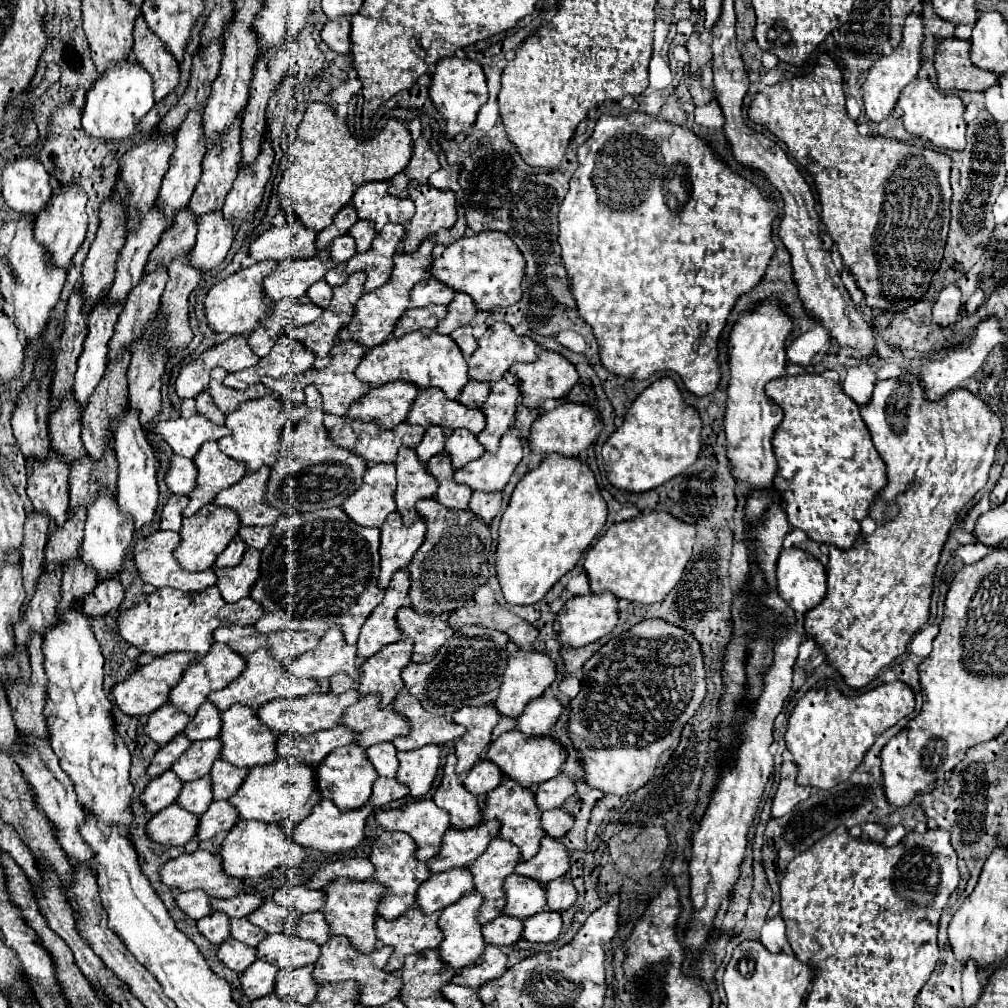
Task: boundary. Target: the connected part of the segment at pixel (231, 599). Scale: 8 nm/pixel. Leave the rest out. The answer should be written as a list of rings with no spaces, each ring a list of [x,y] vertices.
[[[248,549],[236,567],[226,567],[226,569],[216,569],[218,571],[218,589],[220,595],[226,603],[236,603],[242,597],[248,597],[252,585],[256,583],[260,575],[260,551]]]

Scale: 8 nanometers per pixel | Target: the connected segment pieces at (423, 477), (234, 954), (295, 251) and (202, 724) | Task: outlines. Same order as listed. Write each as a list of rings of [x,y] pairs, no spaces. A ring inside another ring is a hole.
[[[402,447],[398,451],[396,459],[398,467],[398,489],[396,489],[396,503],[398,511],[404,517],[404,525],[412,525],[418,519],[418,513],[414,511],[416,501],[434,497],[434,479],[426,475],[426,463],[422,463],[414,449]]]
[[[226,939],[220,949],[218,949],[218,959],[228,965],[232,971],[246,971],[246,967],[250,967],[250,963],[256,961],[256,947],[238,943],[236,939]]]
[[[300,221],[272,227],[250,243],[250,255],[256,261],[264,259],[310,259],[318,253],[314,247],[316,231],[304,227]]]
[[[206,701],[202,703],[202,707],[198,709],[196,717],[192,719],[192,723],[184,729],[184,735],[192,741],[198,739],[212,739],[218,737],[218,731],[222,731],[222,719],[220,719],[220,711],[214,707],[214,703]]]

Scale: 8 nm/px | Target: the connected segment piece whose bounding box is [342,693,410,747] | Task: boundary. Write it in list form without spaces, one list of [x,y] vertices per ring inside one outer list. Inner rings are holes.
[[[370,693],[360,697],[360,701],[346,709],[342,725],[358,733],[358,745],[370,747],[374,743],[392,741],[394,737],[408,735],[410,723],[398,715],[394,709],[380,707],[380,695]]]

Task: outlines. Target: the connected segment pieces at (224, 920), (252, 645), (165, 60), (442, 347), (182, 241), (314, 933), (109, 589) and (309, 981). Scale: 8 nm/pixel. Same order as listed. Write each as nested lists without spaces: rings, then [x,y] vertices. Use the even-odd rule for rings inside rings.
[[[214,911],[198,921],[198,929],[210,943],[220,945],[226,937],[230,937],[230,917],[222,915],[222,911]]]
[[[234,625],[234,627],[218,627],[218,631],[214,631],[214,639],[222,641],[226,645],[230,645],[236,653],[248,657],[252,655],[256,649],[266,645],[266,637],[260,631],[256,631],[254,625],[250,627],[242,627],[242,625]]]
[[[142,17],[136,19],[134,25],[134,55],[136,61],[152,75],[154,81],[154,99],[162,103],[166,95],[176,91],[180,83],[180,71],[176,59],[164,49],[162,41],[150,31]]]
[[[412,331],[400,339],[388,339],[378,347],[372,347],[356,367],[356,375],[370,385],[382,385],[388,381],[410,381],[424,387],[440,387],[448,399],[456,399],[462,387],[468,383],[468,367],[466,357],[458,351],[458,345],[450,335],[442,335],[436,331]]]
[[[184,209],[176,215],[174,227],[166,229],[160,237],[158,247],[150,253],[150,261],[144,267],[144,273],[152,273],[156,269],[166,269],[172,259],[178,255],[186,255],[194,247],[196,239],[196,221],[190,209]]]
[[[318,911],[316,913],[302,915],[296,925],[286,927],[286,933],[288,935],[294,935],[294,937],[302,937],[302,939],[312,939],[318,945],[326,943],[332,937],[330,935],[330,925],[326,923],[324,915],[318,913]]]
[[[118,579],[110,581],[100,581],[96,589],[86,595],[82,609],[88,617],[102,617],[108,615],[110,611],[116,611],[124,599],[124,587],[120,585]]]
[[[314,965],[300,969],[282,969],[278,973],[274,993],[286,1001],[310,1005],[314,1001],[314,995],[318,993],[318,983],[314,983],[314,977],[310,975],[312,969]]]

